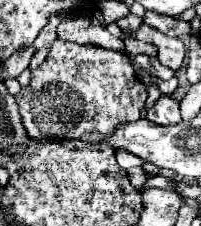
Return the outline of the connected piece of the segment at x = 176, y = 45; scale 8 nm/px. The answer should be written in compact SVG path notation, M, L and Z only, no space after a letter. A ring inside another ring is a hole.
M141 24L137 34L123 34L122 39L131 36L131 38L139 38L143 42L151 42L157 46L157 58L161 60L161 64L179 70L185 58L185 44L179 38L167 36L163 32L159 32L157 28L149 26L149 24Z

